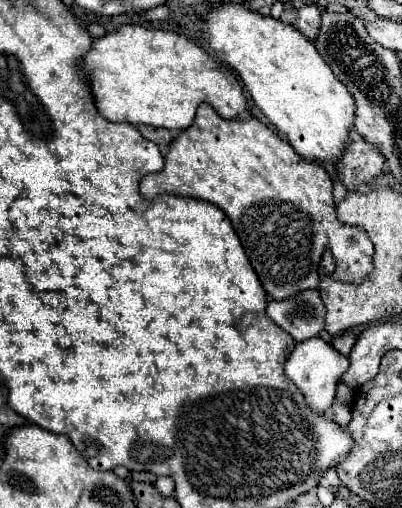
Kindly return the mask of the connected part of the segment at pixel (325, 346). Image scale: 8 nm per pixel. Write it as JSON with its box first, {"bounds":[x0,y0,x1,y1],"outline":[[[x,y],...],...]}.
{"bounds":[286,337,348,411],"outline":[[[320,337],[296,343],[292,355],[286,361],[286,377],[300,389],[304,391],[304,397],[308,401],[310,407],[314,407],[316,411],[326,411],[330,409],[334,395],[336,395],[336,385],[340,381],[340,375],[348,369],[348,355],[342,355],[340,351],[336,351],[330,343],[322,341]]]}

